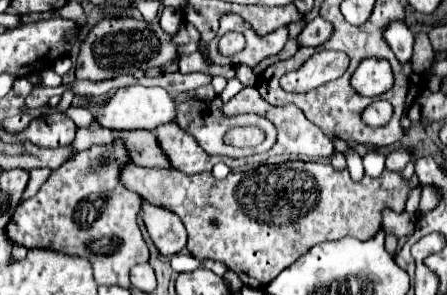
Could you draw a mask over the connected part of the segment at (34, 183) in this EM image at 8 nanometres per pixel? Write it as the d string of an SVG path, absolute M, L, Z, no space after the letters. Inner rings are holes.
M36 168L36 170L30 170L30 180L28 180L28 186L26 186L26 196L32 196L36 194L36 190L40 190L40 186L46 182L46 178L50 176L50 168Z

